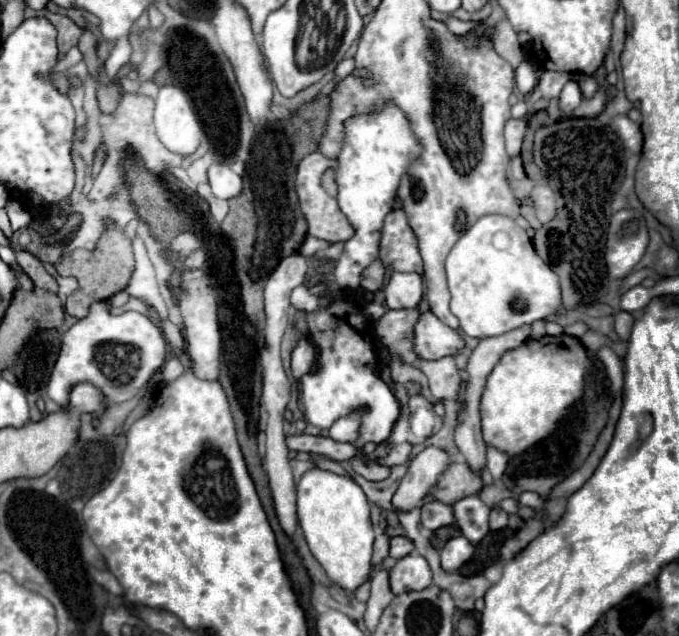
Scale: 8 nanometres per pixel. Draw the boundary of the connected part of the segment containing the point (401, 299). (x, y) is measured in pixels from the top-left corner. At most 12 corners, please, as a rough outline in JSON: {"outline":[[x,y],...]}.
{"outline":[[393,273],[389,309],[413,309],[423,297],[417,273]]}

